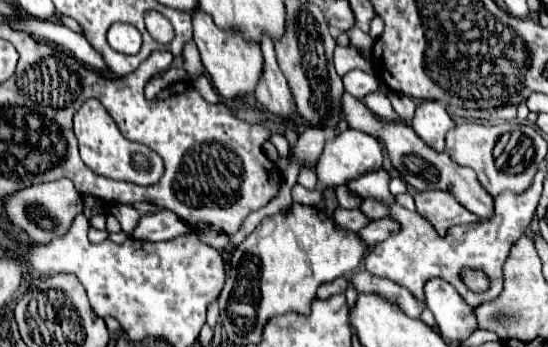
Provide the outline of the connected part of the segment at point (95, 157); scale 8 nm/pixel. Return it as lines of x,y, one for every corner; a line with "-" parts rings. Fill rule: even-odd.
85,102
75,118
73,118
73,131
79,142
79,152
83,152
83,160
85,164
95,172
101,174
105,178
115,178
115,180
125,180
125,182
135,182
139,186
151,186
159,182
159,178
163,176
163,160
157,152
149,150
143,144
135,144
131,140
125,140
115,124
115,120
109,116
109,112
105,110
103,104
97,102
-
135,154
143,154
149,160
149,170
135,170
133,166
133,156

